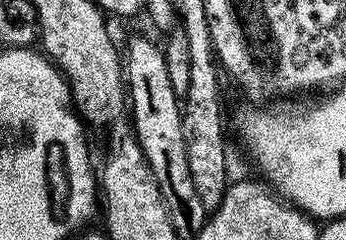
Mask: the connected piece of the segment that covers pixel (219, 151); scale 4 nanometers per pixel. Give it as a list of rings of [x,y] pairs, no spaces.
[[[209,28],[186,29],[189,54],[191,55],[191,78],[188,93],[184,98],[182,123],[184,144],[187,148],[188,166],[193,186],[199,195],[201,208],[213,214],[224,199],[227,186],[232,181],[230,169],[226,166],[226,129],[222,126],[222,97],[218,94],[219,66],[216,64],[214,41]]]

